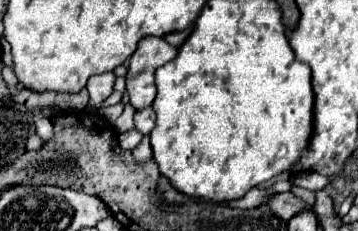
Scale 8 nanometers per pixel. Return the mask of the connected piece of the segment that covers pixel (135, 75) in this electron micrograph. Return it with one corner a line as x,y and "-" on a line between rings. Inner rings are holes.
146,36
138,42
138,50
130,58
128,74
126,74
126,92
130,96
130,104
136,110
152,106
156,98
154,72
176,56
176,48
164,42
164,38

